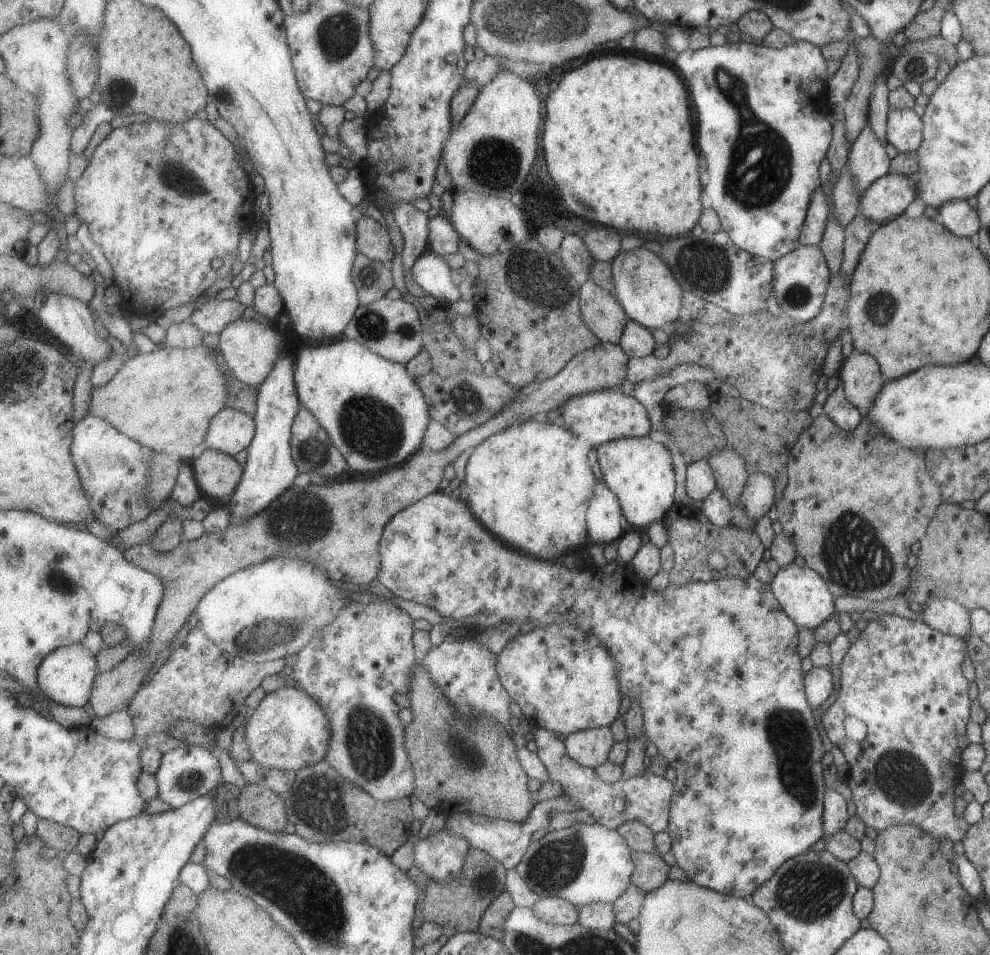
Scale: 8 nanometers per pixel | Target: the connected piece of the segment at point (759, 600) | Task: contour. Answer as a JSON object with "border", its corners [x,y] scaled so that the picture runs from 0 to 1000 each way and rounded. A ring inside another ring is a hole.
{"border":[[[446,513],[433,517],[423,526],[412,530],[393,546],[384,570],[386,592],[382,607],[398,624],[431,634],[442,639],[448,646],[465,650],[472,647],[474,658],[490,660],[494,655],[502,655],[510,649],[523,655],[538,649],[540,658],[574,652],[587,657],[589,662],[598,664],[606,670],[607,676],[618,686],[622,694],[622,709],[626,718],[626,727],[635,731],[641,730],[648,743],[648,759],[654,777],[660,777],[668,791],[683,808],[680,821],[677,849],[673,870],[677,875],[677,891],[683,906],[690,911],[693,918],[706,928],[727,934],[737,939],[754,939],[770,924],[773,924],[781,912],[796,898],[815,891],[820,884],[831,876],[830,848],[832,829],[834,828],[829,809],[829,792],[833,786],[819,747],[820,739],[815,735],[812,724],[811,709],[806,684],[806,654],[804,654],[785,630],[776,610],[769,609],[760,602],[755,605],[726,604],[725,606],[700,608],[691,613],[674,613],[670,618],[662,619],[655,615],[654,608],[639,597],[639,593],[625,584],[612,586],[610,593],[602,594],[598,588],[594,594],[574,594],[570,588],[548,586],[530,577],[521,575],[500,565],[498,557],[494,559],[492,552],[482,542],[472,525],[464,524],[461,517],[452,518]]]}

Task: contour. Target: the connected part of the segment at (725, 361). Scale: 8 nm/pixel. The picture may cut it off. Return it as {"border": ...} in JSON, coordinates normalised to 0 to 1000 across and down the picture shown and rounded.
{"border":[[[847,286],[838,288],[829,325],[814,338],[803,337],[789,326],[784,332],[775,325],[739,331],[736,341],[718,342],[706,334],[698,334],[699,345],[694,351],[683,353],[671,376],[660,372],[634,374],[632,397],[642,403],[678,387],[682,382],[698,380],[718,386],[724,398],[738,402],[746,410],[745,415],[755,421],[780,430],[815,429],[825,412],[823,401],[830,391],[835,363],[857,339],[852,333],[858,311],[853,295]]]}

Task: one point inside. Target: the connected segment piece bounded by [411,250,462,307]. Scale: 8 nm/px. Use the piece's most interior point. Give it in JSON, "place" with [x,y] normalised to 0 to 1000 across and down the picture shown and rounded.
{"place":[435,285]}

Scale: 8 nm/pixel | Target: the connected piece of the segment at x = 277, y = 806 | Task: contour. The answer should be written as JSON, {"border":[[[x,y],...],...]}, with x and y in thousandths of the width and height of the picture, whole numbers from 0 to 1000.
{"border":[[[249,820],[241,831],[241,857],[275,872],[286,872],[293,862],[289,837],[274,824]]]}

